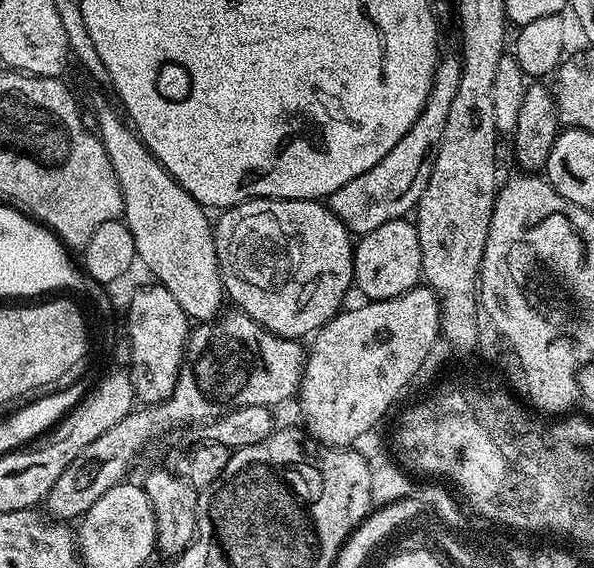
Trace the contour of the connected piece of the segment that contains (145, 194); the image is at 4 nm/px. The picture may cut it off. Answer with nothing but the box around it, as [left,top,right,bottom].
[95,106,226,321]

